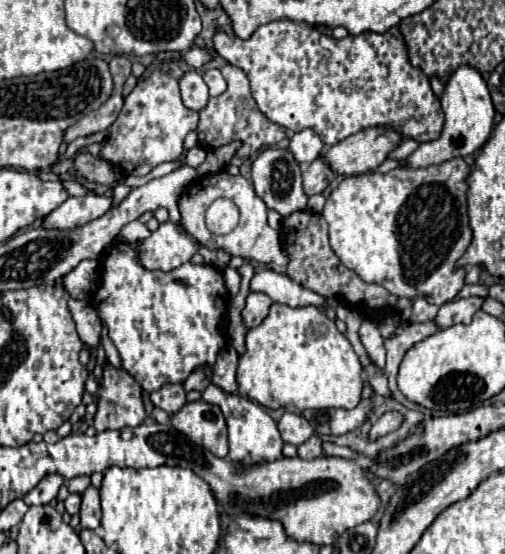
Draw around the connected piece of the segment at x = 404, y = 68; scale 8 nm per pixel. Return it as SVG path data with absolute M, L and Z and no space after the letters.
M278 20L260 26L250 40L240 40L218 30L214 36L214 48L226 62L246 72L258 108L272 122L284 126L290 132L312 128L328 146L368 126L390 126L402 132L404 138L414 138L418 142L436 140L442 132L444 112L440 108L440 100L434 96L428 76L424 76L422 70L410 66L406 44L398 28L390 28L384 34L362 32L358 36L336 40L318 28L296 24L292 20Z

